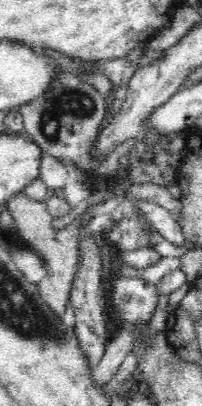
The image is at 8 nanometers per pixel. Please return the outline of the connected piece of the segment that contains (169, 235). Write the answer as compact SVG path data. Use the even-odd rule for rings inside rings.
M132 200L136 206L144 213L150 224L154 227L158 234L176 247L184 246L185 237L182 228L173 219L172 215L161 206L153 203Z

